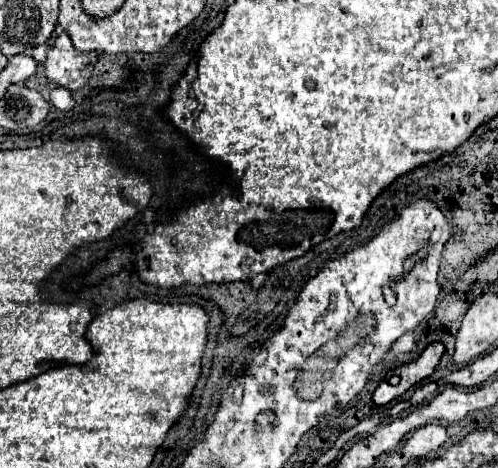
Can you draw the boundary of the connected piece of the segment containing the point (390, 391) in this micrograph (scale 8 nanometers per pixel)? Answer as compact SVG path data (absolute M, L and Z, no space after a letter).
M434 342L422 352L422 356L418 360L388 372L386 378L382 380L382 384L374 392L374 402L378 406L384 406L390 400L400 398L408 388L412 388L414 384L422 382L424 378L428 378L436 370L436 366L438 366L438 362L440 362L444 352L446 352L444 344L442 342Z

